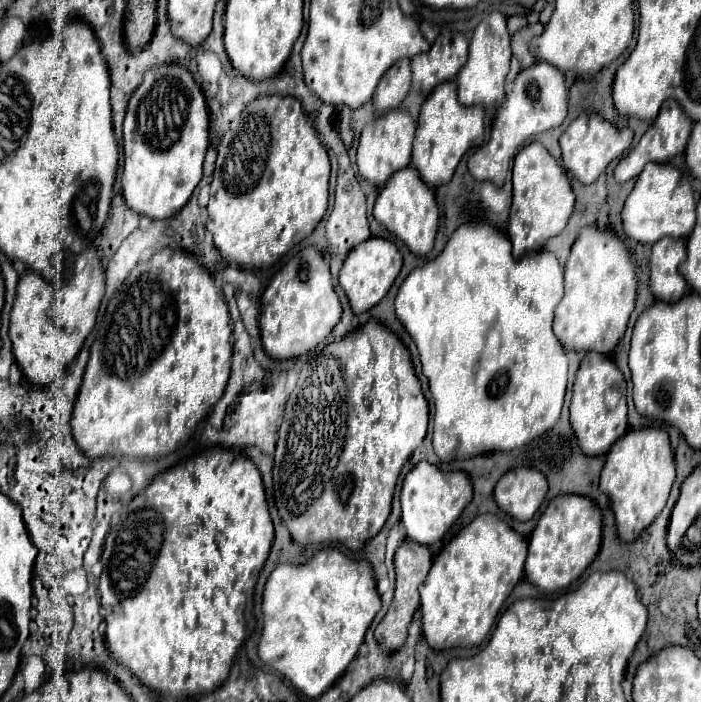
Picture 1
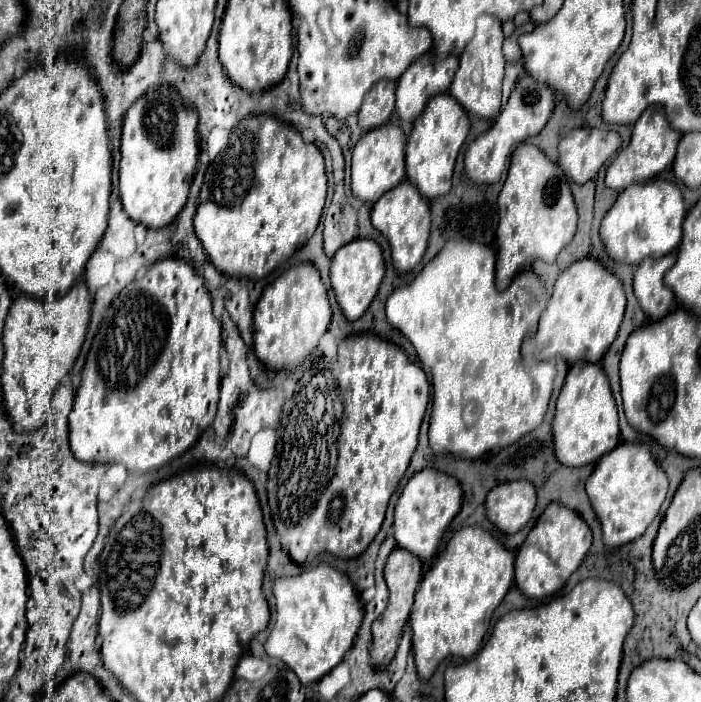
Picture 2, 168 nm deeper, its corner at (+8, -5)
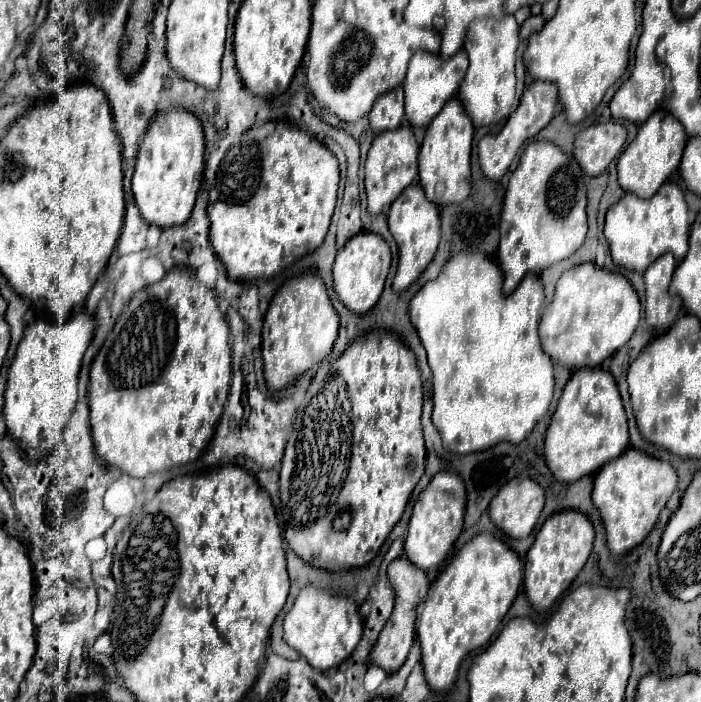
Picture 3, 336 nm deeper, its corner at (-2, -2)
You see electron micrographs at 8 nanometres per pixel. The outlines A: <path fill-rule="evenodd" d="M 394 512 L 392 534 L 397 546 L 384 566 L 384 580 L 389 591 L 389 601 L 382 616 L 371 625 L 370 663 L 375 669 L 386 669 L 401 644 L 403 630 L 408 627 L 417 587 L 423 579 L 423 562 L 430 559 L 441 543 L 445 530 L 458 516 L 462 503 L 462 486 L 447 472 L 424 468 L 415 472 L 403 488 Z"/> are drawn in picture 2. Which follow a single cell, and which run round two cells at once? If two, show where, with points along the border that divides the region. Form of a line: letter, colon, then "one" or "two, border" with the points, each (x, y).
A: two, border (397, 546), (399, 545), (413, 552), (419, 559)

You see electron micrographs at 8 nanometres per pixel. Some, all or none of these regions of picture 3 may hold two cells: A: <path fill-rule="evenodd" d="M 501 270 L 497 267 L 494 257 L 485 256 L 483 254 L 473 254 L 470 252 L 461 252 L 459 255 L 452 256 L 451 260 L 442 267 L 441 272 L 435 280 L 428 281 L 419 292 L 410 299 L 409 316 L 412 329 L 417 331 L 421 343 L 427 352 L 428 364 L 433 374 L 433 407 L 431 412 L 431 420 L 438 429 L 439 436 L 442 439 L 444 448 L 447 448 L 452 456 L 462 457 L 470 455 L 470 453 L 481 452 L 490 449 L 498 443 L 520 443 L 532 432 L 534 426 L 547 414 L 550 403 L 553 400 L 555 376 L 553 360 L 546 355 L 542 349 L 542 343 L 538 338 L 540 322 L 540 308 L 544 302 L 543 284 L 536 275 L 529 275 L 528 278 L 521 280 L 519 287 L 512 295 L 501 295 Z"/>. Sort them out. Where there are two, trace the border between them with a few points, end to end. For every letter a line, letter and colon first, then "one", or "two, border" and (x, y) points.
A: one

